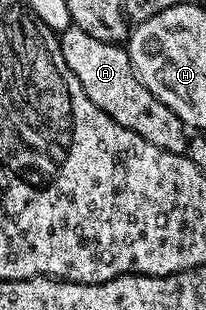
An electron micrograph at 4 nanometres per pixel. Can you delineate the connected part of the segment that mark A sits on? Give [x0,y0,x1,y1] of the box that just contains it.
[60,26,188,153]

